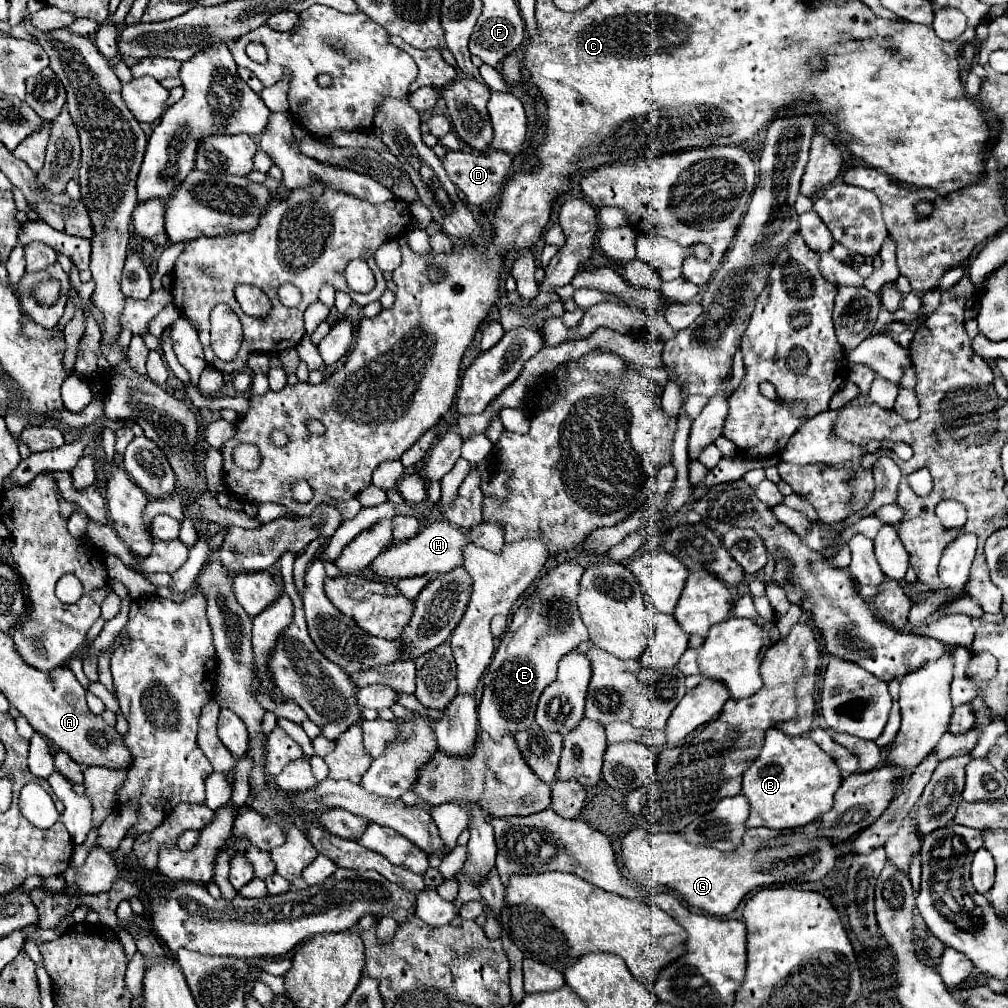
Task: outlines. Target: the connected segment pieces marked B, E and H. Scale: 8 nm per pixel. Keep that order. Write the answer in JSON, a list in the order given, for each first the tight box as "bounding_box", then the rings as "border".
[{"bounding_box":[743,727,841,829],"border":[[[771,727],[765,733],[761,755],[743,775],[743,795],[751,803],[747,827],[795,829],[815,821],[833,807],[833,795],[841,787],[841,771],[835,761],[809,737],[789,737]]]},{"bounding_box":[477,563,589,739],"border":[[[561,563],[539,579],[533,595],[529,595],[515,611],[511,625],[503,633],[503,639],[491,659],[491,665],[483,673],[483,699],[477,705],[479,727],[493,739],[501,739],[507,731],[517,733],[531,727],[535,721],[537,699],[543,689],[555,681],[557,663],[579,643],[589,641],[587,627],[577,611],[579,579],[583,567],[575,563]]]},{"bounding_box":[369,521,469,579],"border":[[[433,521],[423,531],[419,531],[413,539],[403,541],[403,543],[393,543],[387,547],[379,557],[375,557],[369,565],[369,569],[387,579],[405,579],[405,577],[417,577],[425,573],[447,573],[459,565],[463,565],[461,549],[469,543],[467,531],[459,529],[457,525],[449,521]]]}]

